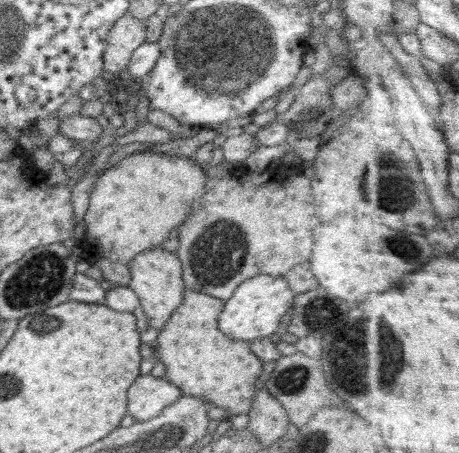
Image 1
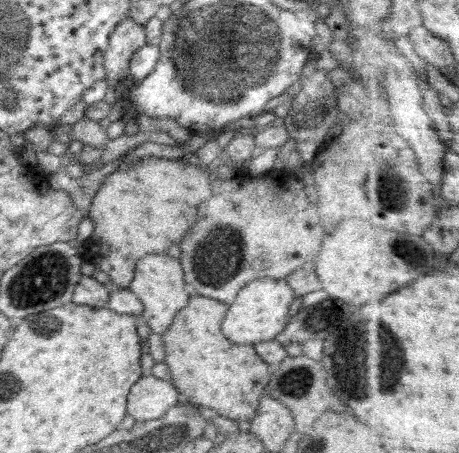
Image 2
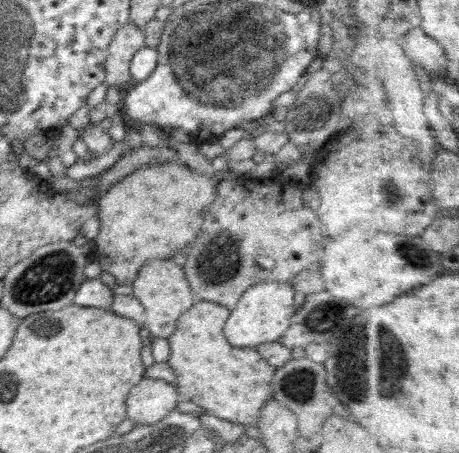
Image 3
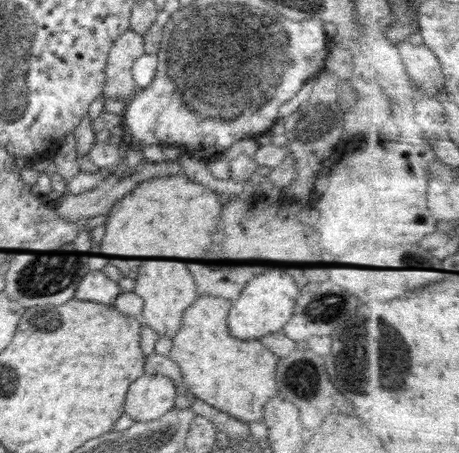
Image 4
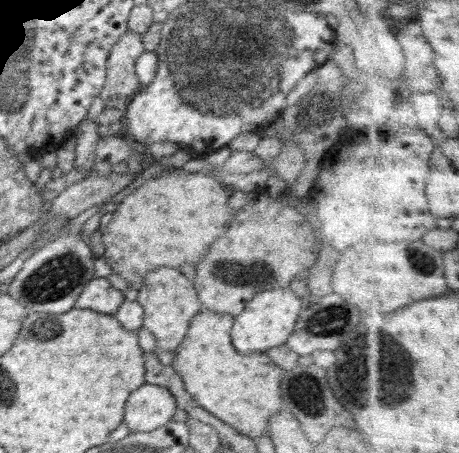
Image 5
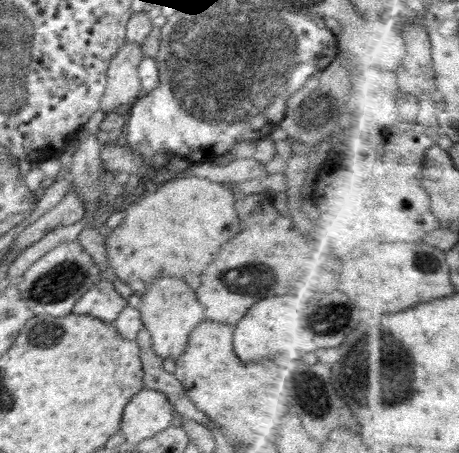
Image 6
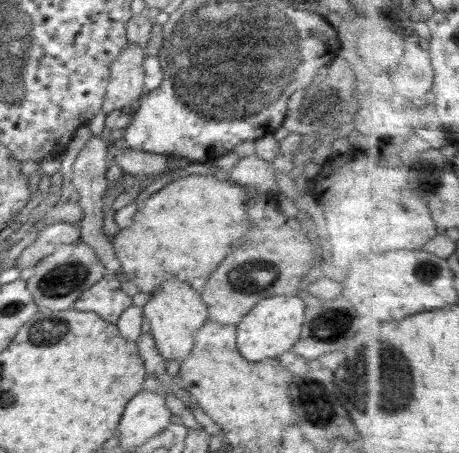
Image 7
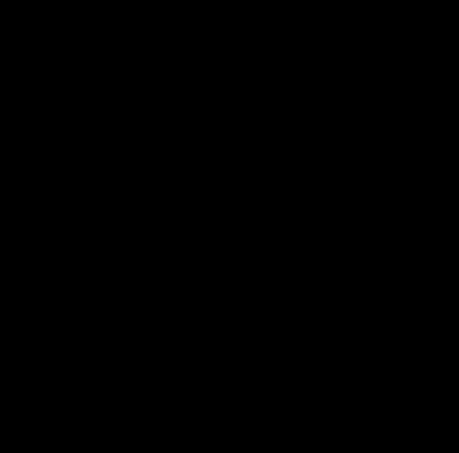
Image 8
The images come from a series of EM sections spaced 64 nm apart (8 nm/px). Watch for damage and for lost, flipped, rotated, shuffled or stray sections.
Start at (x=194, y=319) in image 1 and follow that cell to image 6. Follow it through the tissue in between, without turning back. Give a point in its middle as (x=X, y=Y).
(x=245, y=399)

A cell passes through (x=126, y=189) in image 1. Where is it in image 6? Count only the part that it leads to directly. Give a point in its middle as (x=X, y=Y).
(x=175, y=230)

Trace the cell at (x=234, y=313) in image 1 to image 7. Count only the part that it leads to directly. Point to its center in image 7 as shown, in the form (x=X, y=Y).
(x=271, y=327)

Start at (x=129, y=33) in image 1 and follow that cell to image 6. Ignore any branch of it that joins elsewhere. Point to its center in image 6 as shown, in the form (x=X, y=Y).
(x=124, y=80)

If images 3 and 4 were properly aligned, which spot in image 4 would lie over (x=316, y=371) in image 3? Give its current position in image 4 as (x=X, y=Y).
(x=316, y=360)

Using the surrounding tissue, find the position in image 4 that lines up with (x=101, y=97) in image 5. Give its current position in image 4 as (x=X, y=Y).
(x=101, y=103)

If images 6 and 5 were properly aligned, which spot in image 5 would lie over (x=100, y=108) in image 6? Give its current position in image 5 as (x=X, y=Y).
(x=101, y=104)

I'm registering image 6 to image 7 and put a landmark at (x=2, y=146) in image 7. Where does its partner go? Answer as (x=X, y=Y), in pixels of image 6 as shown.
(x=1, y=150)

